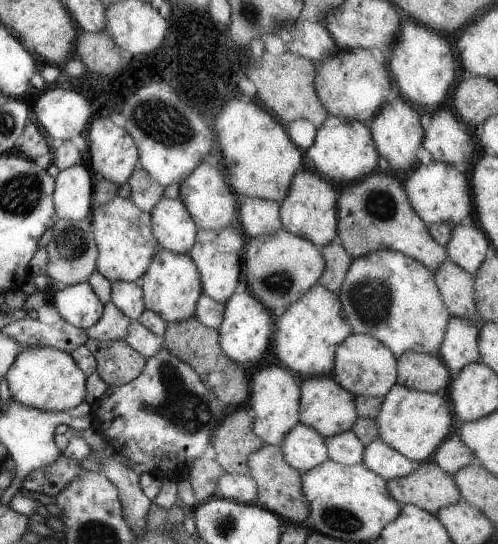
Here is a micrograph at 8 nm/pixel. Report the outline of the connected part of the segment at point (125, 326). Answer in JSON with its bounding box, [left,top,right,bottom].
[86,302,132,342]

